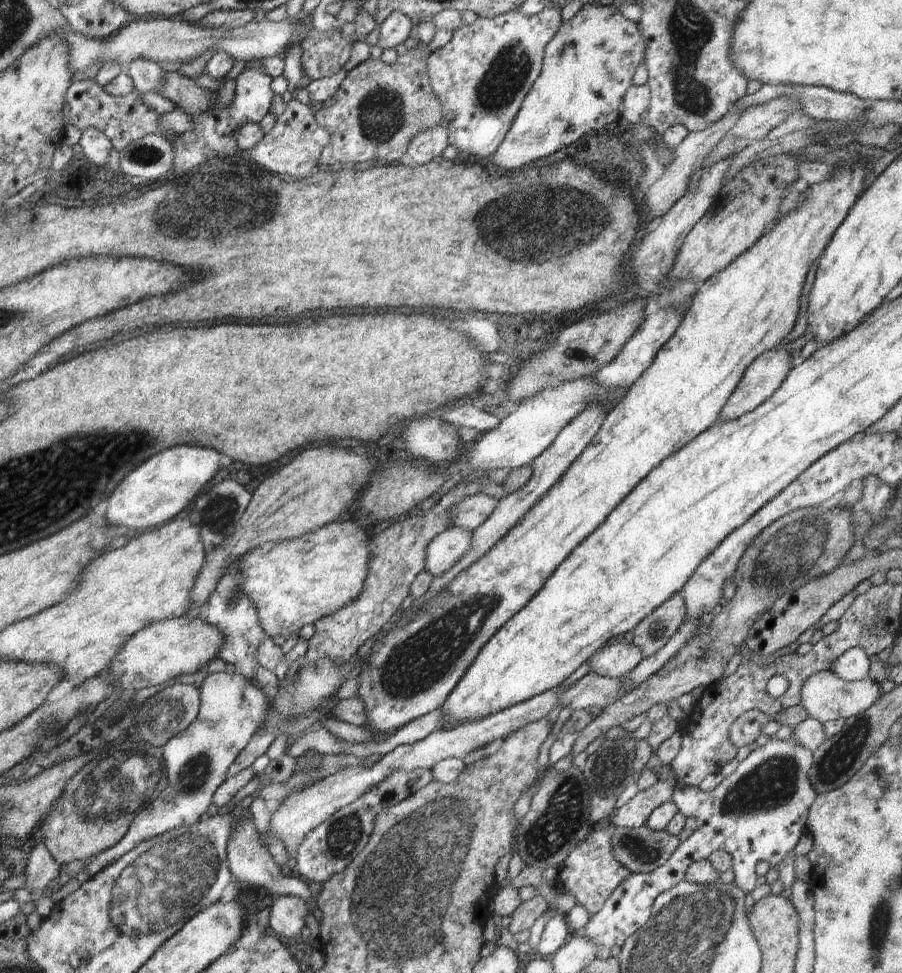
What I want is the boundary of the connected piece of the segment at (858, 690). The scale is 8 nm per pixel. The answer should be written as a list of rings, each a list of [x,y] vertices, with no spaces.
[[[828,668],[812,674],[804,682],[804,686],[800,690],[800,704],[806,709],[810,717],[824,723],[836,719],[847,719],[868,710],[880,696],[882,696],[882,692],[880,692],[880,684],[876,680],[868,677],[859,681],[846,682],[846,680],[838,678]]]

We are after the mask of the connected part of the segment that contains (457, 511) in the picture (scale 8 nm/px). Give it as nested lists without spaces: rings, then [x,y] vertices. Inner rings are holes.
[[[484,493],[468,496],[462,502],[452,506],[454,512],[450,510],[450,520],[452,520],[452,514],[454,514],[453,526],[458,526],[462,530],[473,531],[488,520],[488,516],[496,510],[498,501]]]

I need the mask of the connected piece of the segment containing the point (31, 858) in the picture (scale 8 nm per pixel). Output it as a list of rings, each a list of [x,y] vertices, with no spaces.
[[[38,838],[38,842],[28,854],[28,862],[23,874],[26,874],[24,888],[30,892],[36,914],[42,919],[50,914],[55,904],[52,897],[46,896],[46,886],[59,876],[60,870],[61,865],[52,858],[48,848],[44,846],[44,840]]]

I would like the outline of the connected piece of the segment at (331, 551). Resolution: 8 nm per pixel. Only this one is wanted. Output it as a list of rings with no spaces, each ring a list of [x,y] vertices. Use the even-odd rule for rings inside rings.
[[[336,520],[298,538],[253,548],[234,564],[230,573],[254,604],[258,622],[268,637],[288,639],[298,635],[304,626],[336,614],[358,598],[368,574],[370,539],[370,528],[362,528],[353,520]]]

